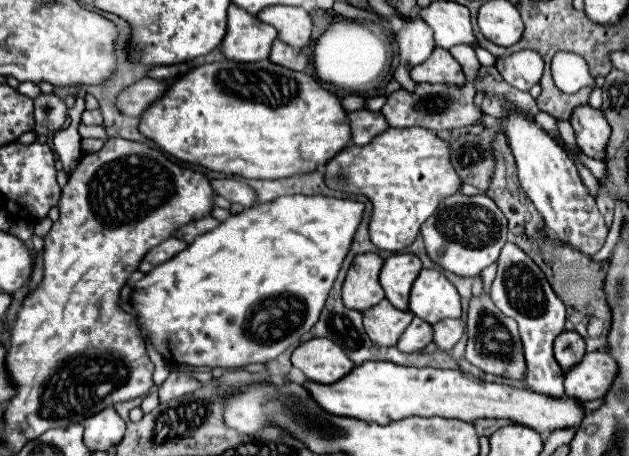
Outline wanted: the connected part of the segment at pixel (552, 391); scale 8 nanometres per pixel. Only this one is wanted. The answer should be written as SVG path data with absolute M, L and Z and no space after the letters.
M506 244L502 248L502 254L498 258L498 272L496 278L492 282L490 288L490 296L494 300L494 304L510 318L514 318L518 322L518 330L520 330L520 338L524 342L524 360L526 360L526 382L528 388L534 392L544 392L548 396L562 396L564 394L564 374L562 368L558 366L554 352L552 352L552 342L558 334L564 332L564 322L566 322L566 308L562 304L562 300L554 294L552 286L548 284L544 272L540 272L540 268L536 268L536 262L528 256L524 256L524 252L520 252L520 248L516 248L516 244Z

